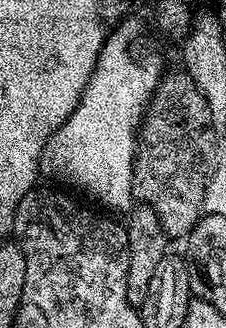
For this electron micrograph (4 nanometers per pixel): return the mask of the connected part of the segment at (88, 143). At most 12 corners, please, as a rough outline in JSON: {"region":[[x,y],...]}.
{"region":[[140,19],[100,51],[38,157],[43,178],[135,204],[134,159],[164,76]]}

